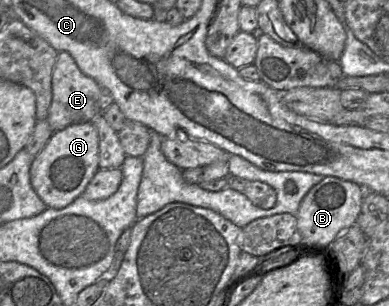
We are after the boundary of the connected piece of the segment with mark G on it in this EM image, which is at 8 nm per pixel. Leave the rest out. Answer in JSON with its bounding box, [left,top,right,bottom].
[30,122,99,209]

